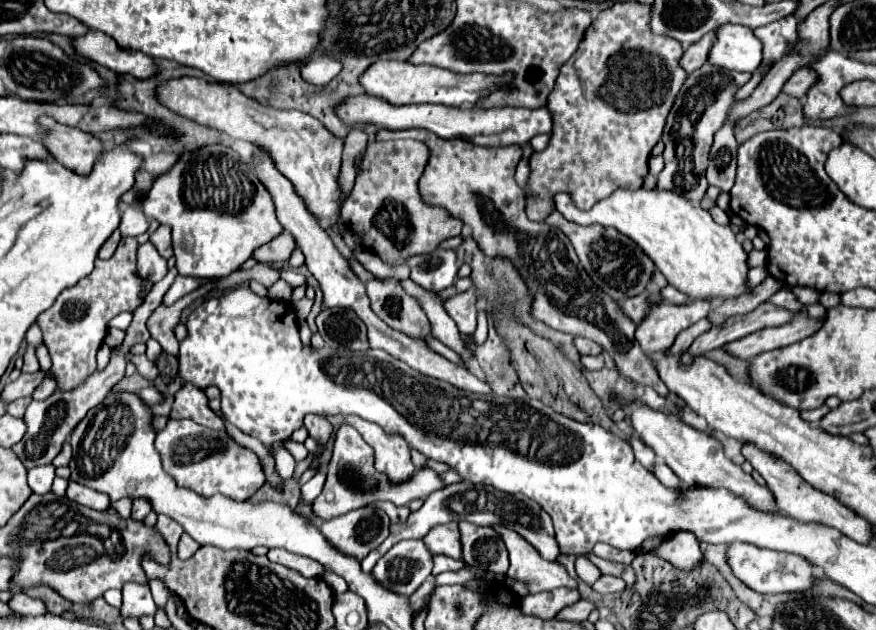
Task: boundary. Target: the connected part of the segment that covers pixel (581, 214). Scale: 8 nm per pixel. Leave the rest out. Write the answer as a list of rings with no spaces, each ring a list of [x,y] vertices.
[[[644,186],[636,190],[618,188],[608,198],[596,202],[590,210],[580,210],[566,192],[556,194],[554,200],[560,214],[576,224],[600,224],[604,228],[616,228],[620,234],[632,238],[650,256],[666,280],[692,300],[728,300],[748,292],[746,252],[732,228],[716,224],[708,210],[692,204],[676,192],[658,188],[650,190]]]

